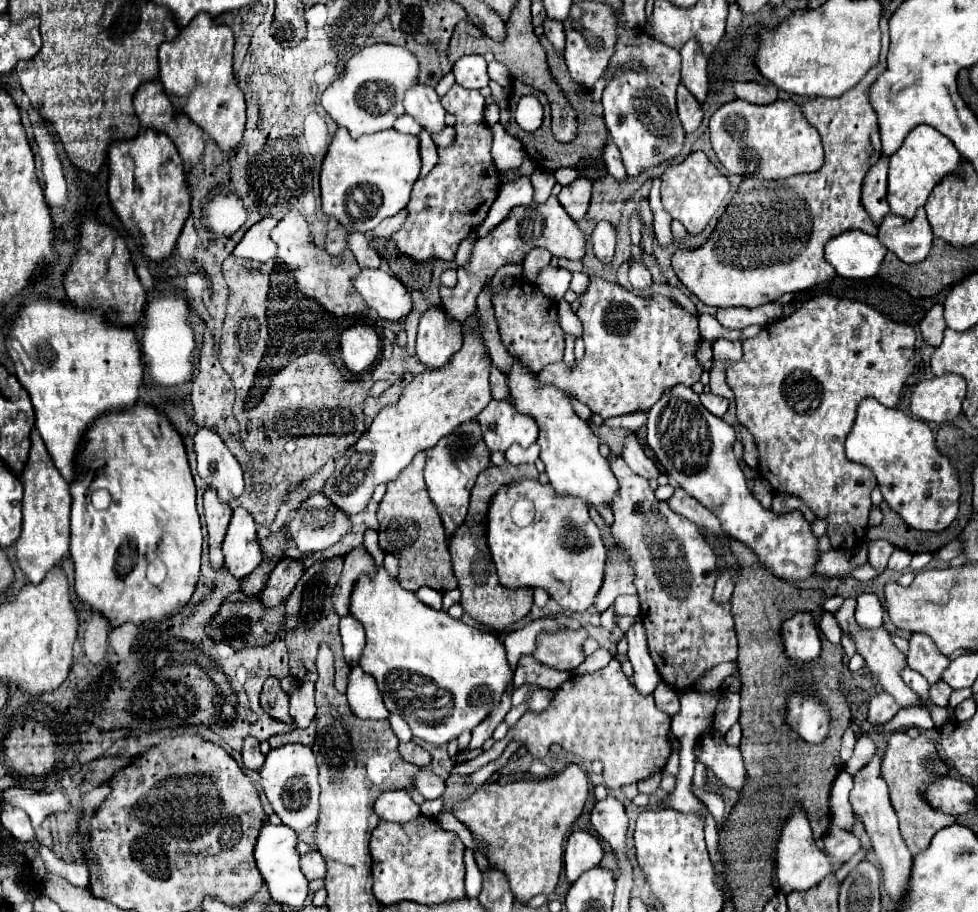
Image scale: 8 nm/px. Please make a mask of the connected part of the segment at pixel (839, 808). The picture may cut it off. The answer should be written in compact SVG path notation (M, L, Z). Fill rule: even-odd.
M842 769L836 775L832 791L830 791L830 817L834 825L846 831L854 829L854 811L848 801L850 791L852 791L852 775Z

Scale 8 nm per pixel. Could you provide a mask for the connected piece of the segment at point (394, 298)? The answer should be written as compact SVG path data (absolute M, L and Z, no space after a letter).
M362 269L354 279L354 287L384 321L394 323L406 319L414 307L408 289L396 277L388 277L388 273L380 269Z

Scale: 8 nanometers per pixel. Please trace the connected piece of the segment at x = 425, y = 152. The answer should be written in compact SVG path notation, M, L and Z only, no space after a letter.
M420 131L418 135L418 141L420 141L420 157L422 157L422 175L426 177L434 165L436 165L436 159L438 159L438 149L432 141L432 137L426 133L426 131Z

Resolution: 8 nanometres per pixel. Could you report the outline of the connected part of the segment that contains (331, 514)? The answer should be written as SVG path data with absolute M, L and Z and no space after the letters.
M314 491L300 503L286 529L298 551L310 555L338 543L350 531L350 519L344 517L328 497Z

